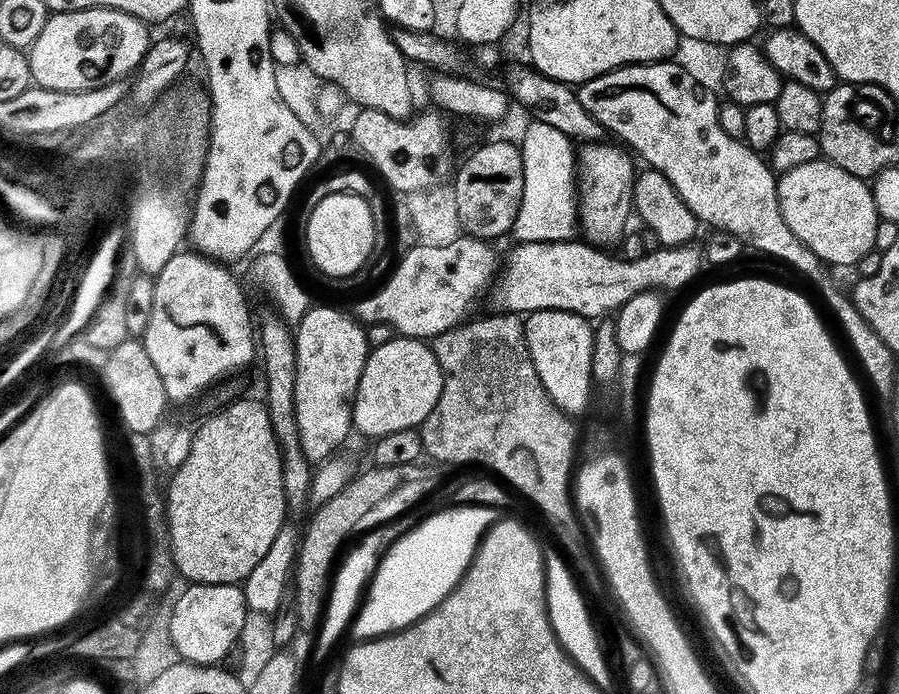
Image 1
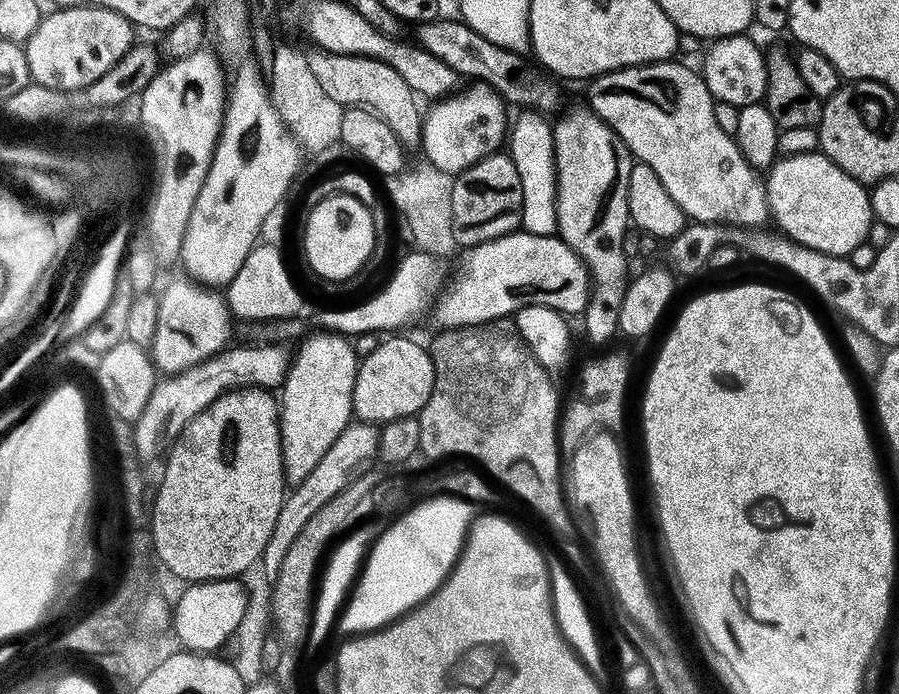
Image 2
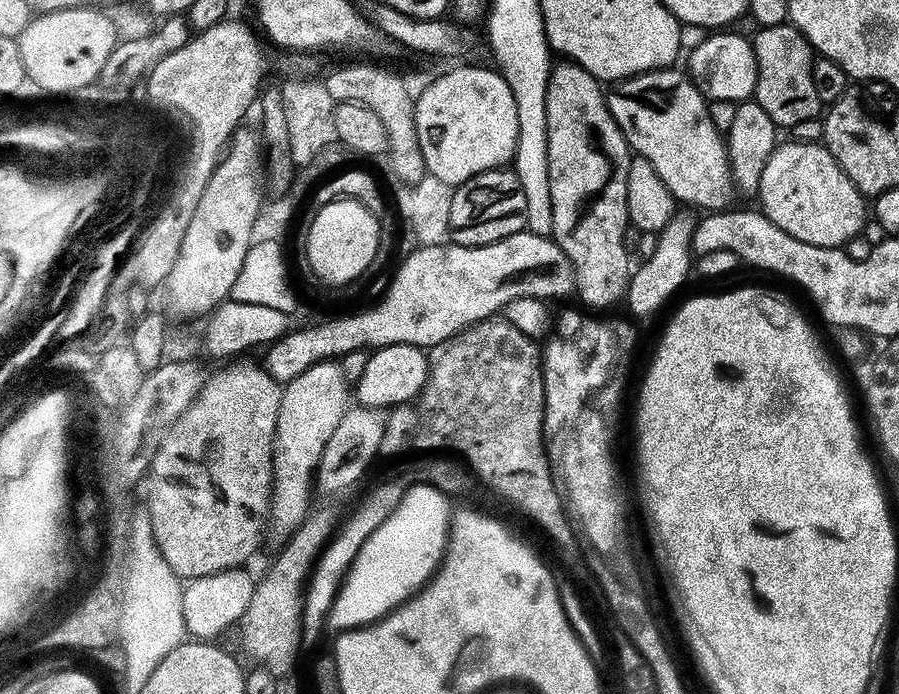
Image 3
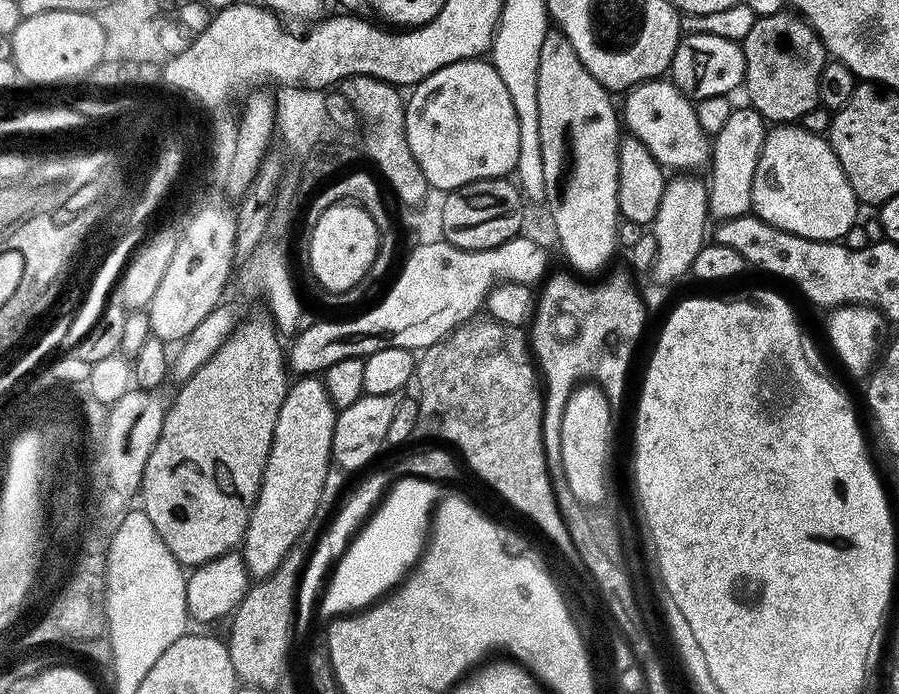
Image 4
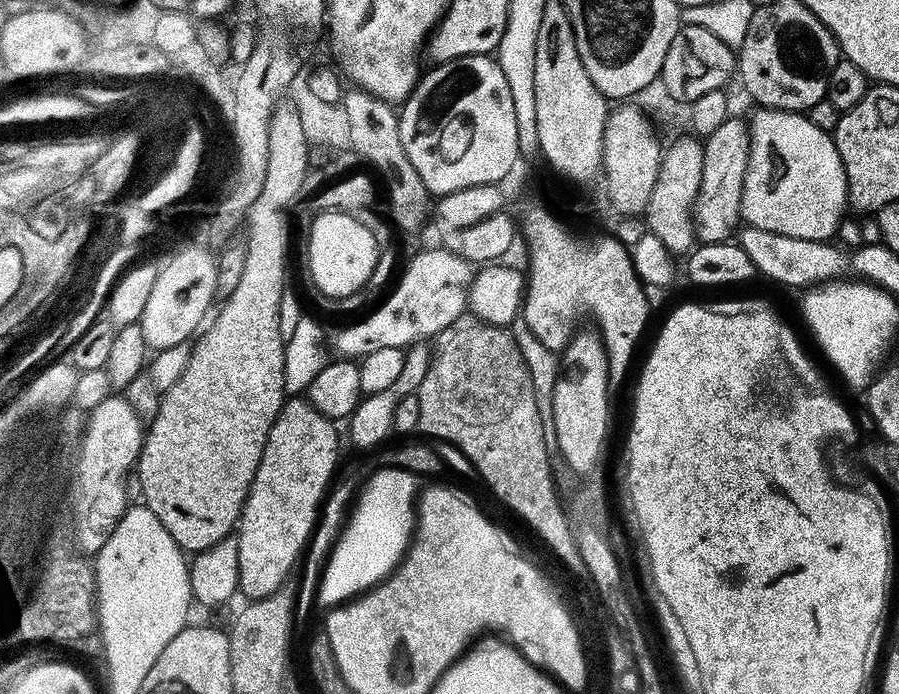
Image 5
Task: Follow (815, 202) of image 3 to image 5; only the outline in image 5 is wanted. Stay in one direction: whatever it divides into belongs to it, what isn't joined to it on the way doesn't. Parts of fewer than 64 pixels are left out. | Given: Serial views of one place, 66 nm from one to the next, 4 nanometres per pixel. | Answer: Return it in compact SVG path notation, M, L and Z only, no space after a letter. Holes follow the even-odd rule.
M761 107L755 111L750 116L752 153L744 179L743 223L753 228L770 230L774 234L786 234L790 238L831 241L832 235L839 230L844 220L844 211L850 208L848 183L842 158L838 158L835 139L826 130L818 130L818 126L814 126L814 122L810 122L804 112Z

